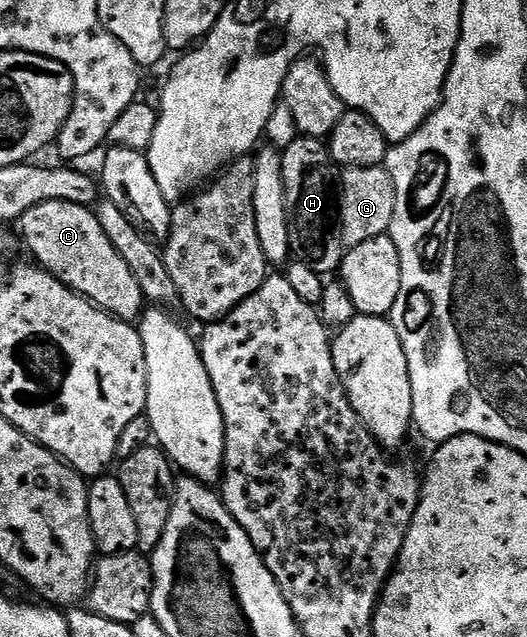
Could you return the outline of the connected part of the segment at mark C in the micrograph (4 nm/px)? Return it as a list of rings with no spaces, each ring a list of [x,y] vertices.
[[[60,200],[36,204],[36,208],[28,208],[28,212],[22,214],[21,226],[22,238],[26,241],[27,248],[34,253],[33,261],[52,277],[58,278],[67,288],[81,294],[101,310],[107,310],[115,318],[123,318],[129,323],[141,319],[144,313],[144,299],[140,284],[136,284],[136,276],[132,276],[132,268],[124,264],[120,252],[112,248],[112,240],[104,236],[104,228],[100,228],[98,215],[91,207]]]

